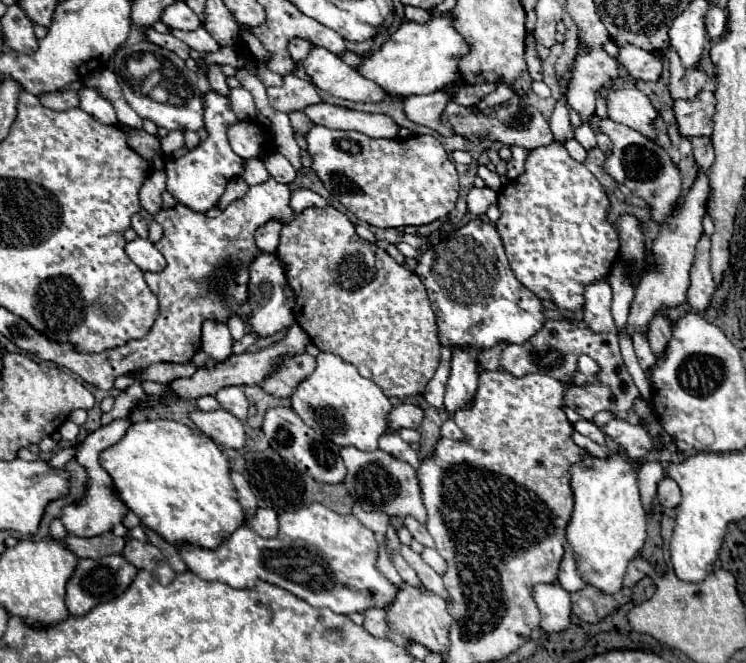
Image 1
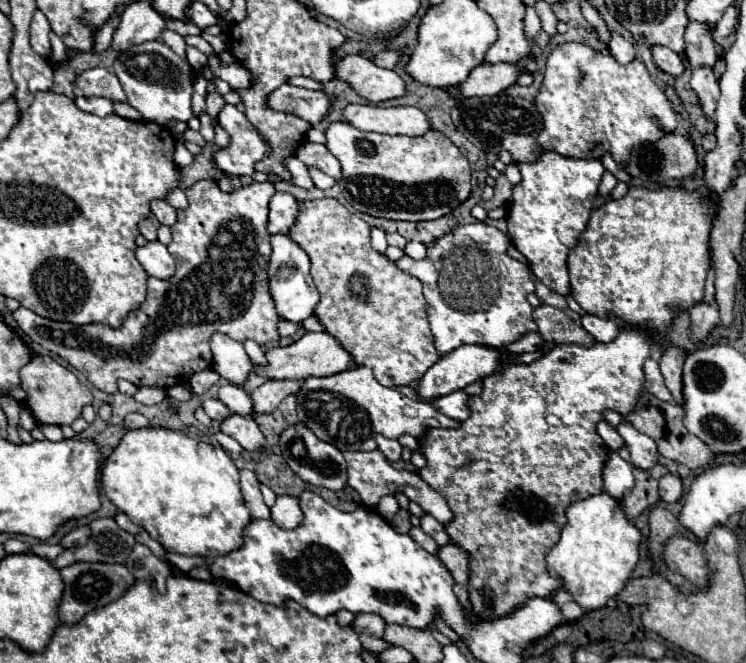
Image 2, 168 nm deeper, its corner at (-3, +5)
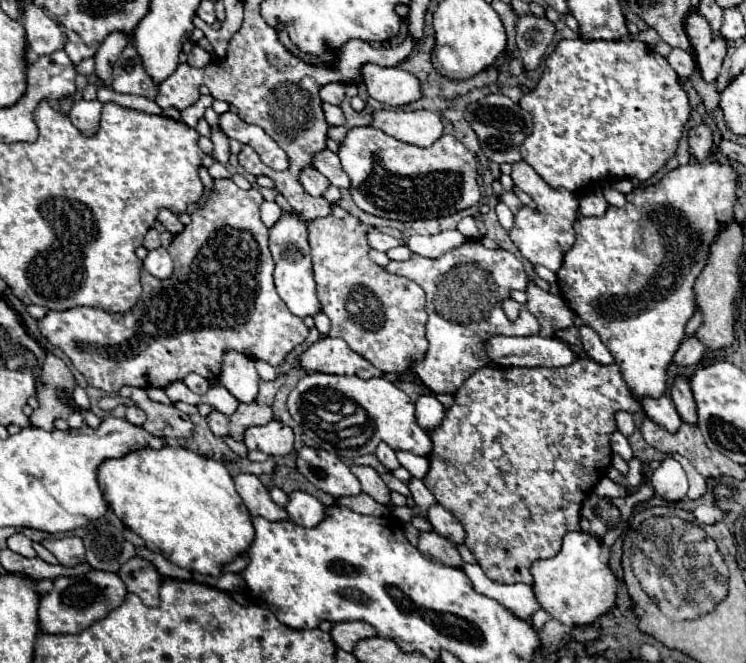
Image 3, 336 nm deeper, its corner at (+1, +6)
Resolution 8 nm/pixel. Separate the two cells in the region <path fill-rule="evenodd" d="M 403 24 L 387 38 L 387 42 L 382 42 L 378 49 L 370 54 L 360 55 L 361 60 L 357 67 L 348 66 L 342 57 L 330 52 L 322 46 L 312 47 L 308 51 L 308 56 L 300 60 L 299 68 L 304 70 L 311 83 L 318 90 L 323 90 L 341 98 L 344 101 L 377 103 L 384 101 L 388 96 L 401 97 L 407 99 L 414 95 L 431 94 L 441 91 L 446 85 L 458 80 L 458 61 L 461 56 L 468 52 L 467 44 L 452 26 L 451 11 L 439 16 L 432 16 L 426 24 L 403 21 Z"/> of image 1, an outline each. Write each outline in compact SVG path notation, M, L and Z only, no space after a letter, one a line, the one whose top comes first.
M451 11L439 16L432 16L426 24L403 21L403 24L387 38L387 42L382 42L378 49L370 54L360 55L361 60L354 70L359 72L368 80L375 82L380 90L386 92L388 96L401 97L407 99L414 95L431 94L441 91L446 85L458 80L458 61L461 56L468 52L467 44L452 26Z
M314 45L312 50L308 51L308 56L304 60L300 60L299 68L304 70L304 73L307 74L311 83L315 85L318 90L328 92L328 94L336 98L341 98L344 101L377 103L387 99L388 94L380 90L375 82L361 76L359 72L354 70L354 67L348 66L348 64L342 60L342 57L338 57L322 46Z

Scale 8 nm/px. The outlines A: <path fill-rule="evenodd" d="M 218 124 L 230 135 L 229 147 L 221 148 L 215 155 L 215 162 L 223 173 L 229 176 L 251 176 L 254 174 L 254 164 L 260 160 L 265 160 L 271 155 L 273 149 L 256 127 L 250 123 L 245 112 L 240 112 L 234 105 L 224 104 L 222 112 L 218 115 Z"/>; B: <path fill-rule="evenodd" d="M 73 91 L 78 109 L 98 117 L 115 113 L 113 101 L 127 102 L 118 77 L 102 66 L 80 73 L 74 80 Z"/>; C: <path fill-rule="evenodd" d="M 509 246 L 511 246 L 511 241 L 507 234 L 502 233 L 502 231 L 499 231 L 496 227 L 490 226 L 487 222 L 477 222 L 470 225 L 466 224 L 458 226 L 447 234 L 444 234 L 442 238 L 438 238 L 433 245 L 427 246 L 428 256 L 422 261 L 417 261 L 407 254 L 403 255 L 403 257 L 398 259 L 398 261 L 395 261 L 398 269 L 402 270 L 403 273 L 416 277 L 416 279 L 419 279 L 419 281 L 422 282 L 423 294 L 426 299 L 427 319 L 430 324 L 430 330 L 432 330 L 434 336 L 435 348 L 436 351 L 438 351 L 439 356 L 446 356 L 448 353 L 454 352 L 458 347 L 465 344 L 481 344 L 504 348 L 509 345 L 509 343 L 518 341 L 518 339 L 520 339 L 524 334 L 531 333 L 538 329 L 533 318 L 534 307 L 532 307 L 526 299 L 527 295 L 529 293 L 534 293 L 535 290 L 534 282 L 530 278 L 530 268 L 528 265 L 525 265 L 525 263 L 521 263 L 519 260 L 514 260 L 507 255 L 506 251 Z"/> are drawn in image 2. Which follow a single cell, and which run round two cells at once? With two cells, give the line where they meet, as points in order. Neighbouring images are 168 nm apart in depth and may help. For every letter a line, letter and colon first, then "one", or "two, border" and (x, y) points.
A: one
B: two, border (75, 97), (81, 95), (103, 96), (112, 102)
C: one

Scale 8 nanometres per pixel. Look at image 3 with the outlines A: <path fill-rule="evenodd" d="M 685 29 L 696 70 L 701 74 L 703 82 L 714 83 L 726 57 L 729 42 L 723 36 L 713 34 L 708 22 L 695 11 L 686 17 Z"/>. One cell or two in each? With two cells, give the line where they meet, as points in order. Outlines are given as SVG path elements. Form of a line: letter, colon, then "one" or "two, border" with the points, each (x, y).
A: one

